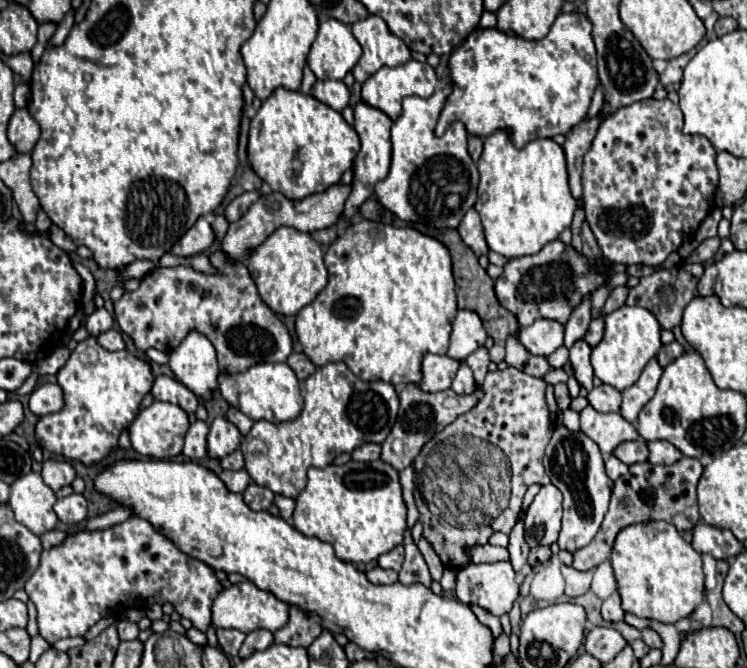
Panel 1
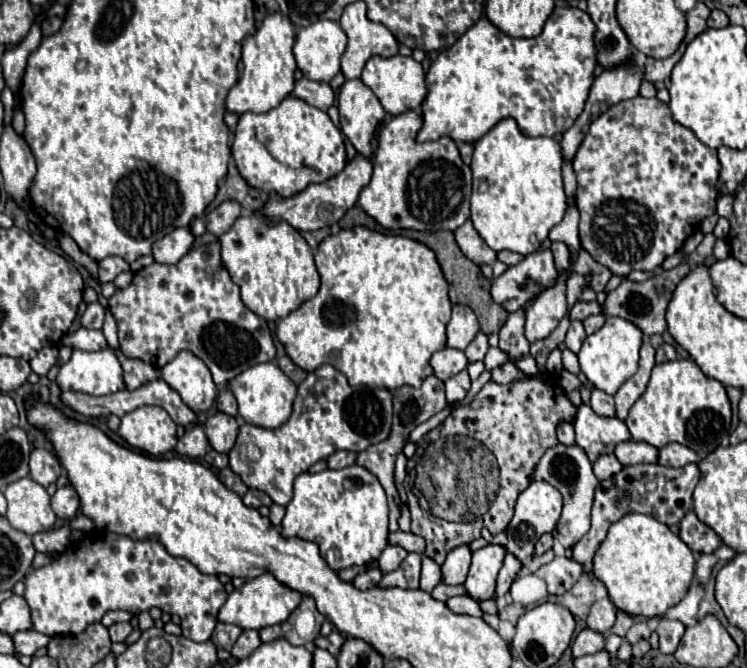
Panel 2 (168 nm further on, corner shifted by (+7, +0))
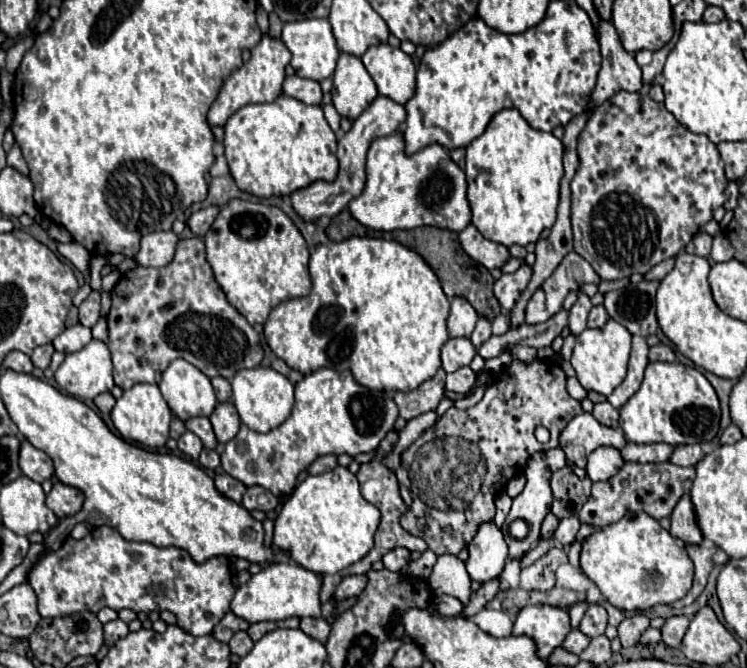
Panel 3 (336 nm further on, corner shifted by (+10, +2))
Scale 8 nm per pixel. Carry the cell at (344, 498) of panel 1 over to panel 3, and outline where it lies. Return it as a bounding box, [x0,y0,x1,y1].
[274,467,380,573]

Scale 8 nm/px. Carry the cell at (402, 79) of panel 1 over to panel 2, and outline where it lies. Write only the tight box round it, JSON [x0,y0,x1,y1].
[361,55,427,115]

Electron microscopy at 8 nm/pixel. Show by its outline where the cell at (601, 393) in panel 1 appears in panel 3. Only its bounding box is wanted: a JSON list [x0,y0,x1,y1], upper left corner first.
[592,401,618,429]

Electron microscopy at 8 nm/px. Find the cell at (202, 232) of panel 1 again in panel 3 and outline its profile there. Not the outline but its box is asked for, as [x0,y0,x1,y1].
[134,231,178,267]

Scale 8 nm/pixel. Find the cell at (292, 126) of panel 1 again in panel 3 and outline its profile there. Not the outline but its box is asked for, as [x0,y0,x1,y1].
[224,95,338,199]

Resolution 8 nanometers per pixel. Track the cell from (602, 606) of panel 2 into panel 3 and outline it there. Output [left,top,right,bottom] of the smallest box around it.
[580,605,608,637]

